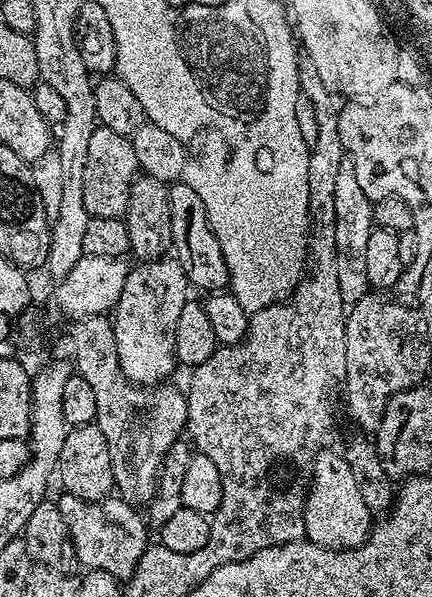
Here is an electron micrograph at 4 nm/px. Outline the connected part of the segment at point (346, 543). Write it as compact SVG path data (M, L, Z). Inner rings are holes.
M340 450L319 452L313 463L313 492L305 495L305 535L326 547L348 549L360 547L370 530L371 512L344 454Z

